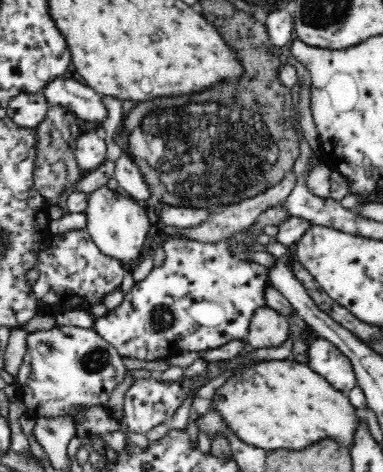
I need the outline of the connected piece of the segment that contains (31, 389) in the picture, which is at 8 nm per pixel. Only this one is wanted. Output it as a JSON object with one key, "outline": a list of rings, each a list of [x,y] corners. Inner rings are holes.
{"outline":[[[55,325],[48,330],[29,332],[27,336],[27,352],[17,374],[19,396],[23,404],[28,406],[28,412],[34,416],[46,418],[60,418],[70,416],[76,420],[76,412],[70,410],[72,406],[104,406],[112,394],[112,390],[124,380],[127,373],[122,364],[122,356],[117,349],[104,341],[94,329],[77,328],[76,326]],[[44,343],[50,347],[48,355],[42,356],[38,352],[38,345]]]}

